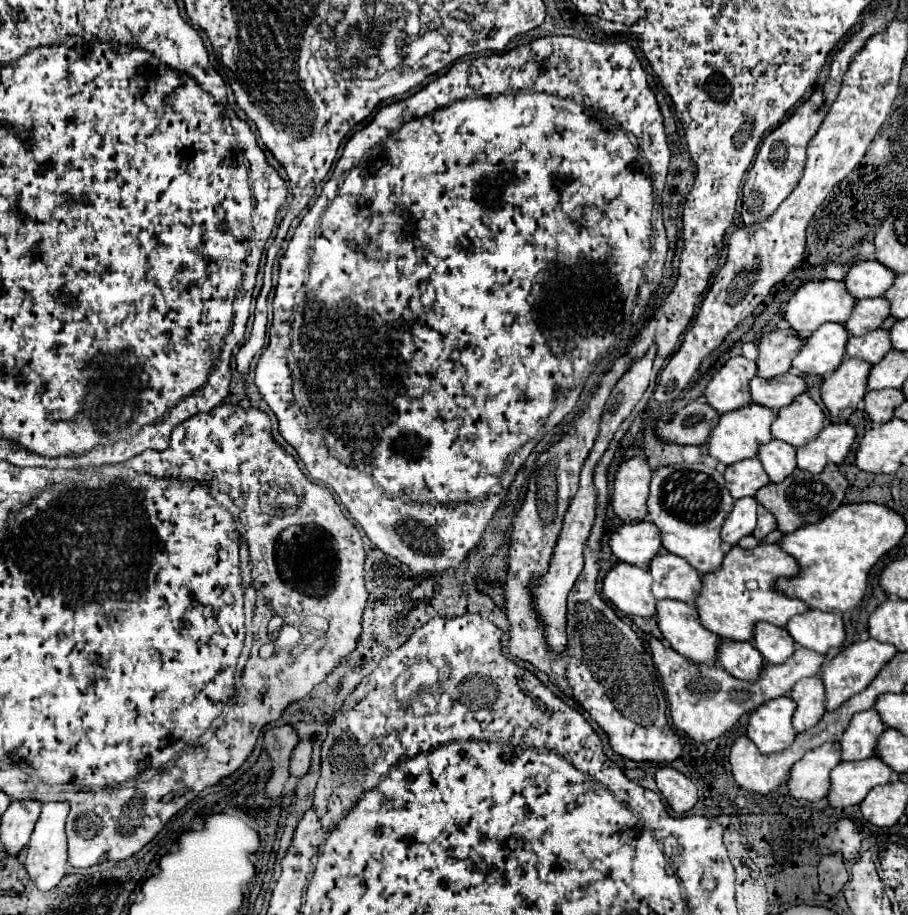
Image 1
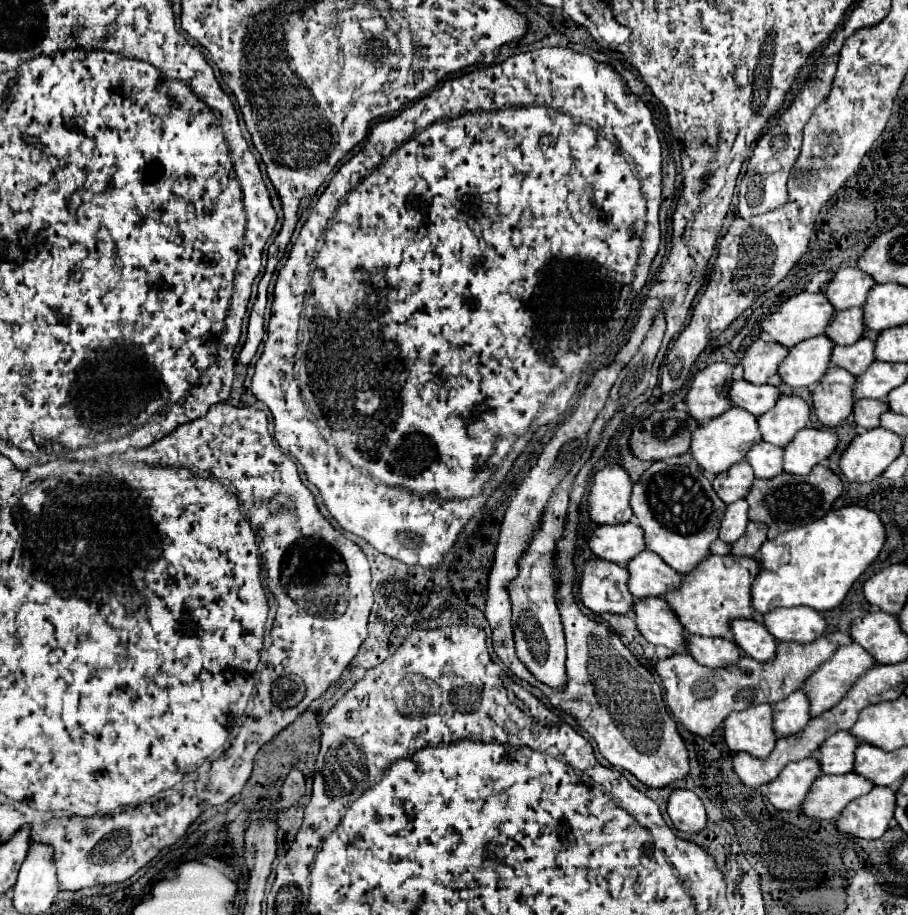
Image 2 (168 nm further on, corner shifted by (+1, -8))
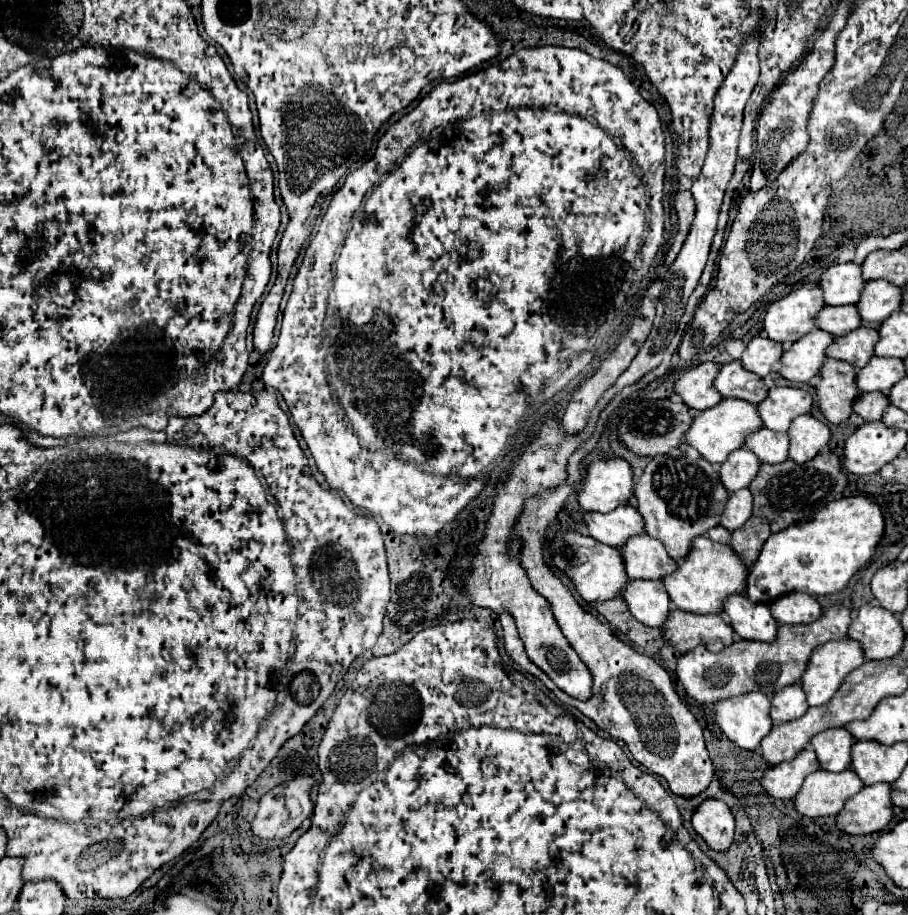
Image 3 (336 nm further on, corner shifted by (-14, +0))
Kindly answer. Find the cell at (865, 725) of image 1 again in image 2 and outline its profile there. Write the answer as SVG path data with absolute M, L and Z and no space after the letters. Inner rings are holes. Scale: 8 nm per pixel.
M840 730L820 746L820 766L824 774L846 774L854 770L856 748L860 740L848 732Z

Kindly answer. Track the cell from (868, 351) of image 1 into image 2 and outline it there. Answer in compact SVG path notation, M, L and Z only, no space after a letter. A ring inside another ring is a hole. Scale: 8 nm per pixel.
M862 338L852 346L834 346L832 362L836 366L848 370L854 376L860 376L876 360L874 348L876 348L876 342L872 342L868 338Z

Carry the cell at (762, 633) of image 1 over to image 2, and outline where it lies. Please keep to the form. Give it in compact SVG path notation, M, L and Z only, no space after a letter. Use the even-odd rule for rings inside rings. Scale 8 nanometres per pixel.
M736 620L732 622L732 634L734 642L740 644L742 652L758 662L774 662L778 642L776 638L764 628L762 622L756 620Z

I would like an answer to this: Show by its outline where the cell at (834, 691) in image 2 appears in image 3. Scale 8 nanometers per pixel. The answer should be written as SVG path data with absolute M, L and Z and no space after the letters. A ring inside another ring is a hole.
M837 640L837 642L825 642L821 646L817 646L813 650L813 654L809 656L809 664L799 680L799 686L803 688L805 696L807 696L807 704L809 706L821 706L825 704L827 700L831 700L831 696L835 694L835 690L843 684L845 676L859 668L861 664L865 662L865 656L863 656L863 650L859 648L859 642L855 640Z

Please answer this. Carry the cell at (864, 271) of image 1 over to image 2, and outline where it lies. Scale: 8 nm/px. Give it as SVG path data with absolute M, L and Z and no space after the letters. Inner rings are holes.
M842 268L830 280L826 296L836 310L846 310L854 306L864 306L874 286L874 278L860 268Z

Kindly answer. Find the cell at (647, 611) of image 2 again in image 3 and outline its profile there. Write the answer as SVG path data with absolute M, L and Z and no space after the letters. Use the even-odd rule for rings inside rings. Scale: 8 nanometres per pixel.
M627 580L621 598L627 602L629 612L651 628L661 628L671 610L671 600L661 580Z

